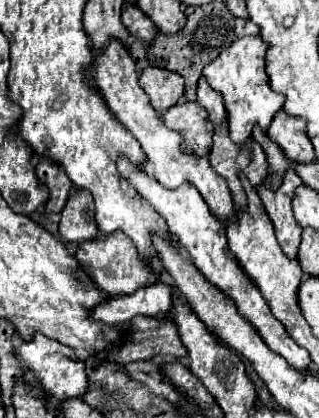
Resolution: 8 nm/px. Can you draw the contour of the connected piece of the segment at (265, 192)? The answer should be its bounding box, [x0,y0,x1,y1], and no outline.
[256,168,302,258]

